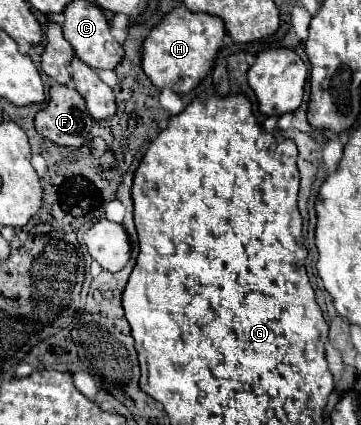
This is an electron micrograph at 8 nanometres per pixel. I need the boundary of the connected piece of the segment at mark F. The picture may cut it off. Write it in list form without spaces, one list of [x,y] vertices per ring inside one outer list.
[[[53,85],[49,91],[49,101],[47,107],[43,107],[35,115],[35,129],[43,139],[53,141],[59,147],[69,147],[69,149],[79,149],[89,141],[89,131],[91,131],[93,119],[89,117],[89,111],[85,109],[83,97],[77,93],[77,89],[67,87],[67,85]]]

